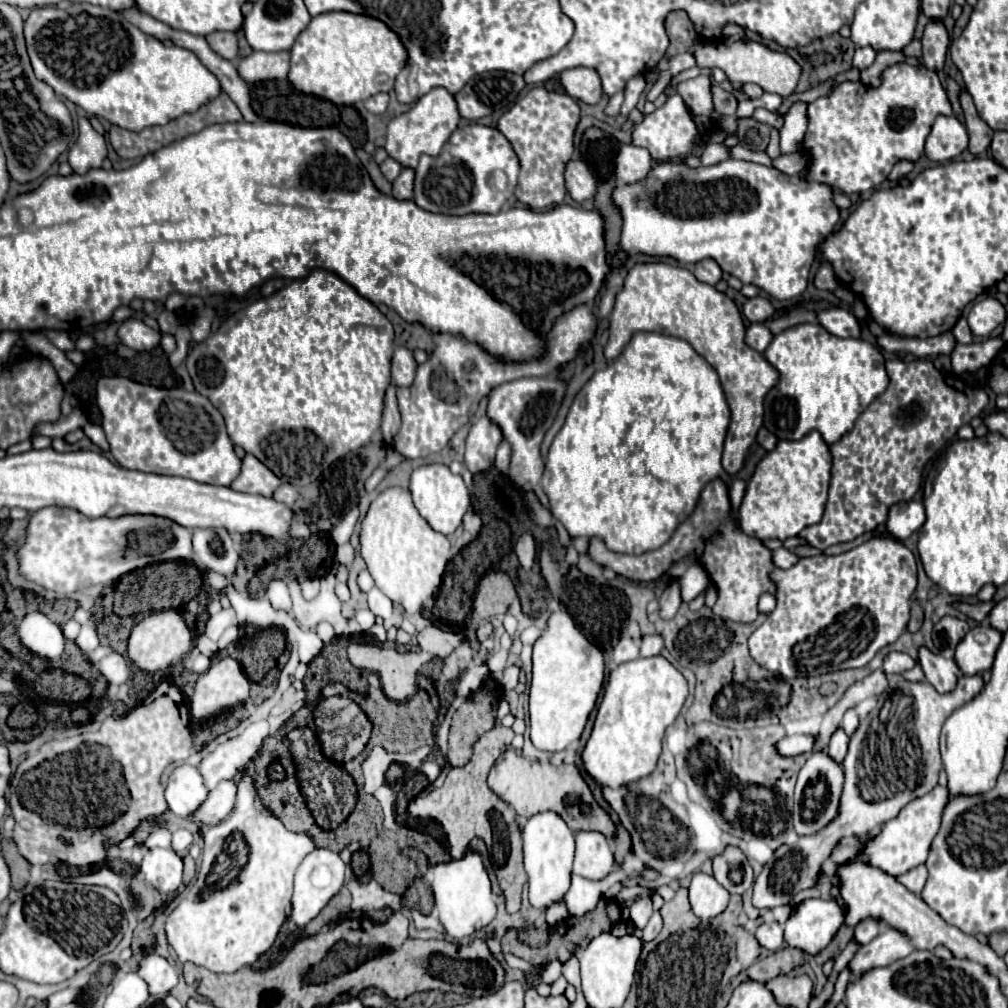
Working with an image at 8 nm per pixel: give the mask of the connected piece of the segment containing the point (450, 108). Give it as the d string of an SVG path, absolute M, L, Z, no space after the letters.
M435 87L433 91L429 91L427 95L417 99L417 103L407 113L391 119L391 123L387 127L385 149L387 149L389 157L399 161L401 165L417 167L419 157L423 153L437 155L443 149L449 135L457 129L459 119L461 119L461 115L457 111L455 97L449 95L449 91L445 91L445 87Z

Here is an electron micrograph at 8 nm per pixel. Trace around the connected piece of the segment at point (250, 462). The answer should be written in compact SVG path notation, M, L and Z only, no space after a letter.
M249 453L241 459L241 473L231 483L235 491L245 491L251 495L265 495L265 497L269 497L279 485L281 485L281 479L277 479L257 457Z

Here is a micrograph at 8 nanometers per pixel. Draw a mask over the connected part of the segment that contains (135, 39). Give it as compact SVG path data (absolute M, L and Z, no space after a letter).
M77 3L69 9L33 9L25 21L25 39L37 79L51 85L55 93L65 95L89 115L103 117L109 123L129 131L165 125L183 113L197 111L221 95L221 83L217 83L217 77L197 59L197 55L193 55L193 51L177 45L163 45L159 39L153 39L151 35L145 35L141 29L133 27L121 13L105 7Z

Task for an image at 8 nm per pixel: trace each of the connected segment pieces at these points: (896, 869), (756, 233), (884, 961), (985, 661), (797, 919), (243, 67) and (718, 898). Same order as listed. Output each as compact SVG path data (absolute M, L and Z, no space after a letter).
M937 785L927 795L913 799L907 807L901 809L901 813L895 819L891 819L889 823L883 825L883 829L875 835L873 841L867 843L867 847L859 853L859 857L863 857L871 865L875 865L875 867L879 867L895 877L925 863L925 859L929 855L931 841L941 827L941 811L945 809L947 801L949 801L947 787L941 787L941 785Z
M729 157L721 163L715 163L713 167L701 165L697 169L693 169L685 163L663 161L663 163L655 163L653 171L649 171L649 175L645 179L641 179L641 183L631 183L631 193L625 197L625 223L621 229L621 243L619 245L621 245L623 253L641 251L647 255L657 255L657 257L673 257L681 263L697 263L701 259L715 259L725 273L735 275L743 283L753 283L753 285L761 287L763 291L767 291L775 299L793 299L805 291L807 281L809 281L809 267L815 259L815 247L823 241L825 235L829 235L829 231L833 231L837 221L839 221L839 209L831 199L831 187L825 183L817 183L817 181L811 181L801 175L789 177L789 175L777 171L775 167L765 167L765 165L759 165L753 161L739 161L733 157Z
M887 927L871 943L863 945L855 953L849 967L853 975L859 977L861 973L873 967L885 967L897 959L903 959L911 951L913 951L913 941L909 939L909 935L901 935L901 931L893 931L893 927Z
M979 625L971 629L955 649L957 667L965 675L975 675L975 673L983 673L985 669L991 669L1001 637L1003 635L989 625Z
M805 899L785 923L785 941L813 955L833 939L841 923L839 907L823 907L821 899Z
M253 51L251 55L243 57L237 63L237 71L247 83L285 79L289 73L289 63L291 63L289 51L277 51L277 53Z
M695 873L689 885L689 903L693 913L705 922L725 911L729 891L725 891L725 887L721 887L713 875Z

